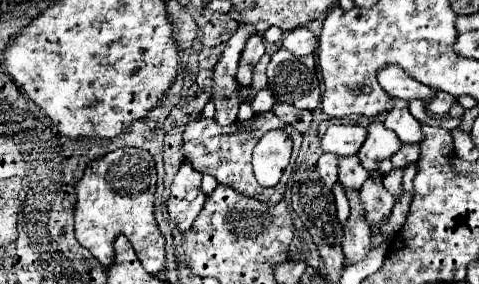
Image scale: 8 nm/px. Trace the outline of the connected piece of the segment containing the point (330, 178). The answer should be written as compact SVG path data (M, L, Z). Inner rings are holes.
M323 154L317 162L317 172L327 186L333 186L337 182L337 160L339 158L335 154Z

